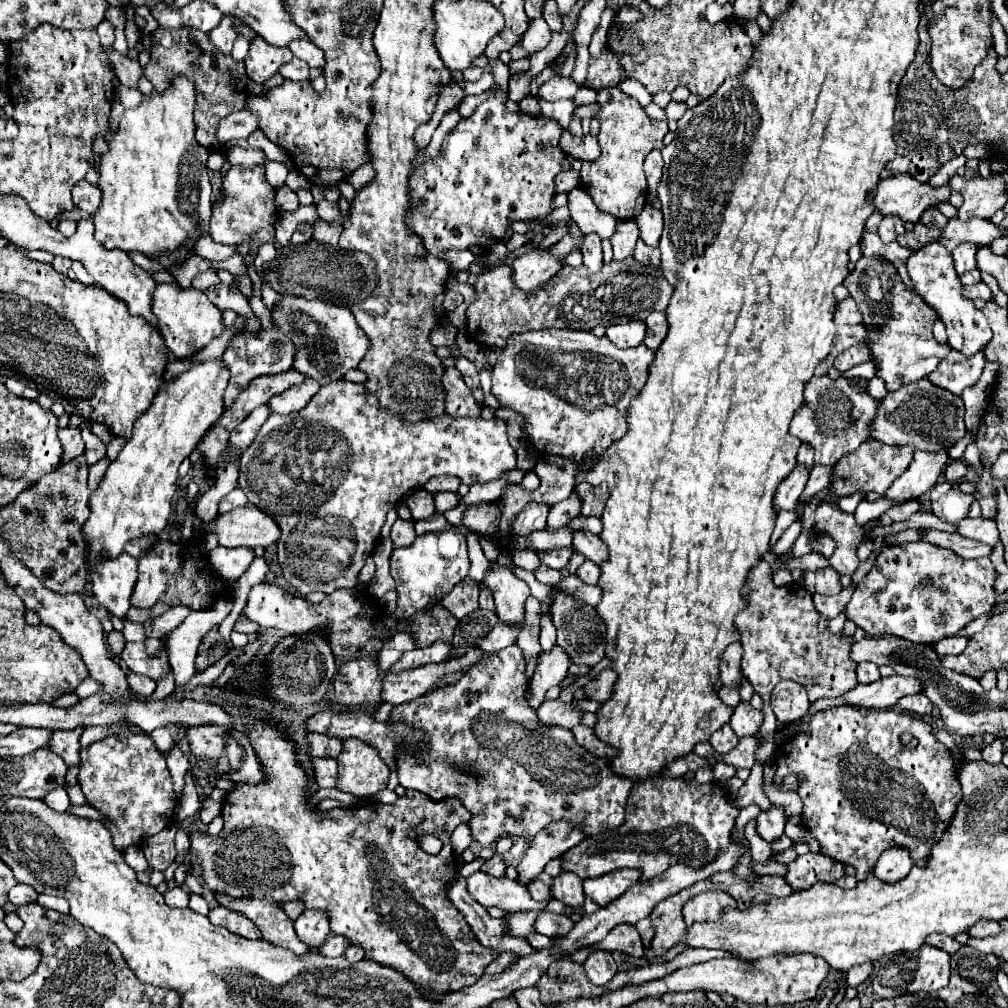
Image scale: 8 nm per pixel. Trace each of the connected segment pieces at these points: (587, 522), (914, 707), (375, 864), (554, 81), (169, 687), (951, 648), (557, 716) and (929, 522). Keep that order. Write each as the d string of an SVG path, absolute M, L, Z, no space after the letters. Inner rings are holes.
M574 517L572 521L568 521L568 527L572 531L590 531L594 535L600 535L602 521L598 517Z
M914 695L914 697L902 697L902 701L898 703L900 705L900 709L904 709L904 711L910 711L910 713L914 713L914 715L930 715L932 713L932 709L934 709L934 705L932 705L932 701L926 697L926 695Z
M256 721L246 727L246 737L262 767L264 781L234 783L232 793L240 797L236 801L224 801L226 807L222 809L222 819L226 833L216 835L214 841L196 841L196 833L190 833L192 851L202 865L206 887L236 899L246 895L270 895L278 903L300 899L306 909L328 911L332 933L346 935L350 943L362 945L366 949L366 959L398 969L422 991L444 995L468 987L482 977L486 963L490 965L496 959L496 951L478 943L470 925L466 925L466 919L454 909L444 891L450 881L458 877L458 859L450 847L450 835L460 823L470 821L470 813L462 809L462 803L458 799L434 801L424 793L408 789L394 805L376 803L376 809L362 805L318 813L308 803L310 783L296 759L296 745L288 733L276 727L274 721ZM422 831L442 839L444 847L438 855L428 855L418 847L416 835Z
M552 77L550 81L546 81L548 87L548 101L558 101L558 99L572 99L578 91L578 85L568 77L568 79L562 79L562 77Z
M167 673L158 682L154 693L148 698L151 699L164 699L166 695L171 694L175 689L175 680L172 673Z
M950 637L950 639L942 639L938 645L940 645L940 653L942 655L962 653L964 647L966 647L966 639L964 637Z
M560 699L544 701L538 709L538 717L544 725L562 725L566 729L572 729L582 723L584 711L574 707L572 703L564 703Z
M918 511L905 521L894 523L890 526L879 526L871 534L871 540L880 535L888 536L907 529L934 528L949 533L956 532L956 525L940 521L938 517L930 513Z

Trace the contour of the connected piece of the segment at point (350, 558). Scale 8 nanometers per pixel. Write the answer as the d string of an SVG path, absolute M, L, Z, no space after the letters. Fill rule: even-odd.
M338 379L332 385L324 385L306 409L290 415L272 413L268 417L256 441L242 453L238 483L252 505L278 521L282 529L278 541L282 575L300 595L306 595L312 591L332 593L340 587L352 589L358 585L358 573L380 537L386 513L394 509L412 487L422 487L436 475L454 475L466 485L486 483L514 467L516 451L508 443L506 423L502 419L454 419L444 413L428 421L408 423L382 407L378 397L364 385ZM308 449L318 457L316 465Z

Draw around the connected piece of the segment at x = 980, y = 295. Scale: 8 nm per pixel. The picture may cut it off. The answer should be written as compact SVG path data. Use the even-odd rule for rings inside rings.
M976 283L976 285L970 285L970 287L964 287L962 289L962 295L968 297L976 309L982 309L982 305L986 305L986 301L992 297L988 285L984 283Z

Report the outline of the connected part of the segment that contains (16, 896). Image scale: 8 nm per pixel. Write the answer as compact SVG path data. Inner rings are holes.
M18 883L14 889L10 889L8 899L10 899L10 903L14 903L16 907L20 907L20 905L34 903L34 901L38 899L38 893L36 893L30 885L22 885L22 883Z

